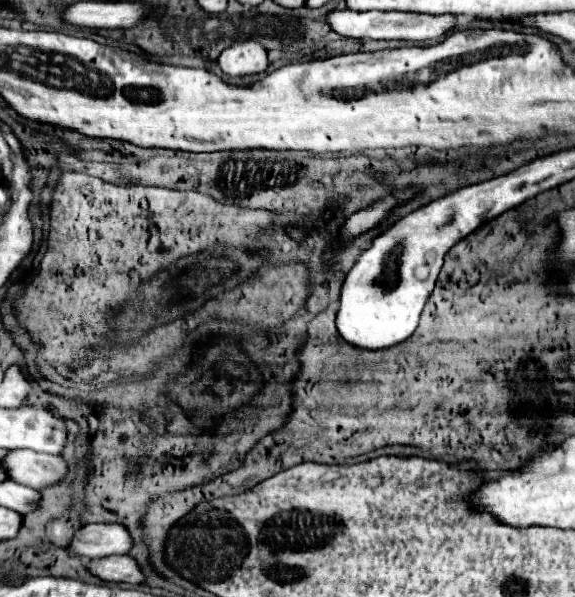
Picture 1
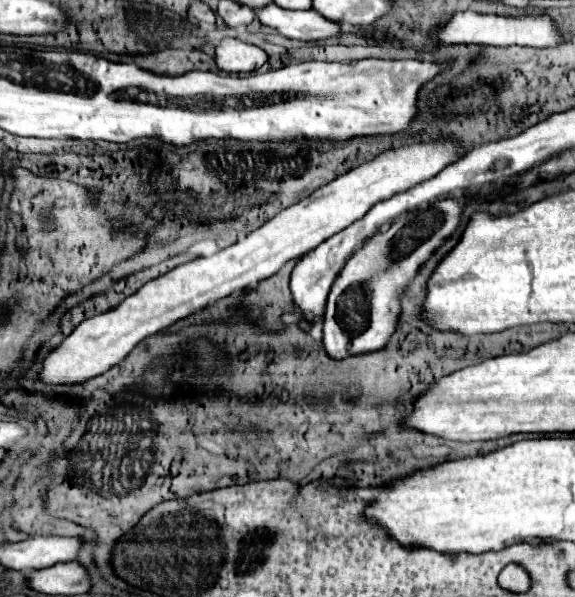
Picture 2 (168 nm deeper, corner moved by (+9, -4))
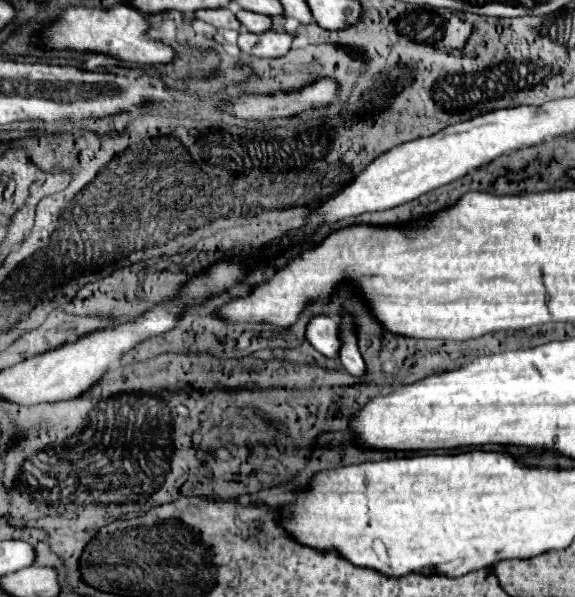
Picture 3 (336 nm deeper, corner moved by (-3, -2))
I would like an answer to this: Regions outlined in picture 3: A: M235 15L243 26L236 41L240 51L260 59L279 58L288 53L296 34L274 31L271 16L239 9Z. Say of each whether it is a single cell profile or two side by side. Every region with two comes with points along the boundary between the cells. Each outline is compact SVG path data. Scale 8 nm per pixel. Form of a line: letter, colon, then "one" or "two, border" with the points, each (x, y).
A: two, border (243, 30), (250, 32), (272, 30)

